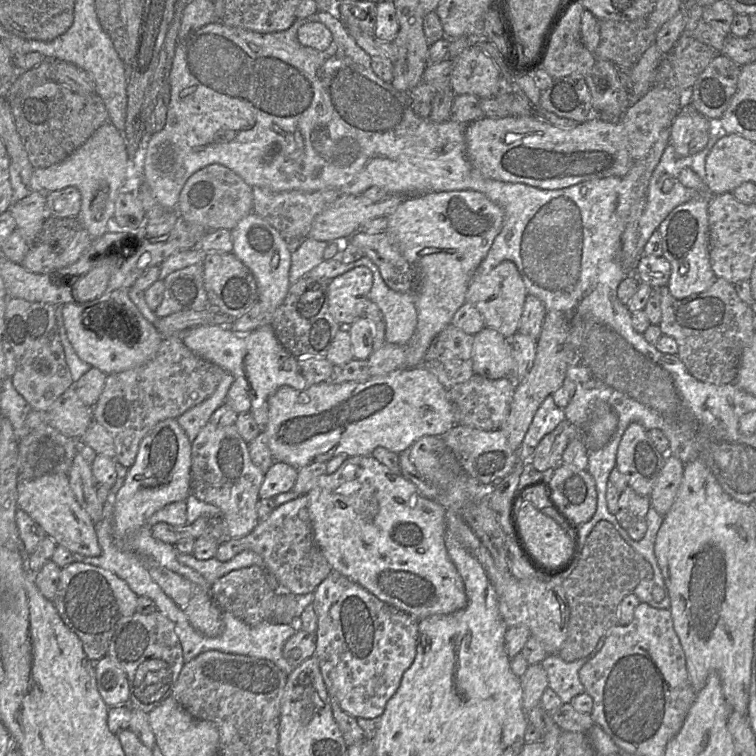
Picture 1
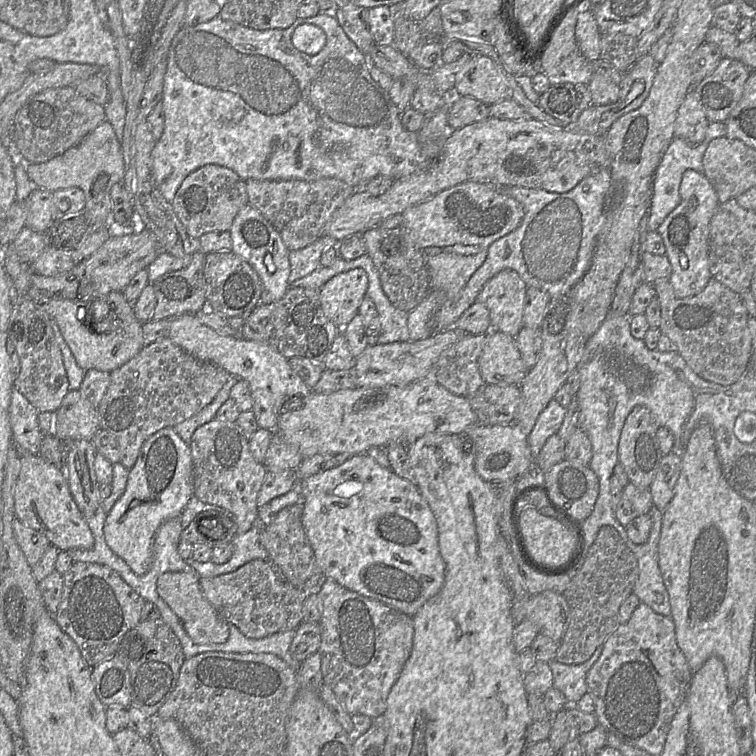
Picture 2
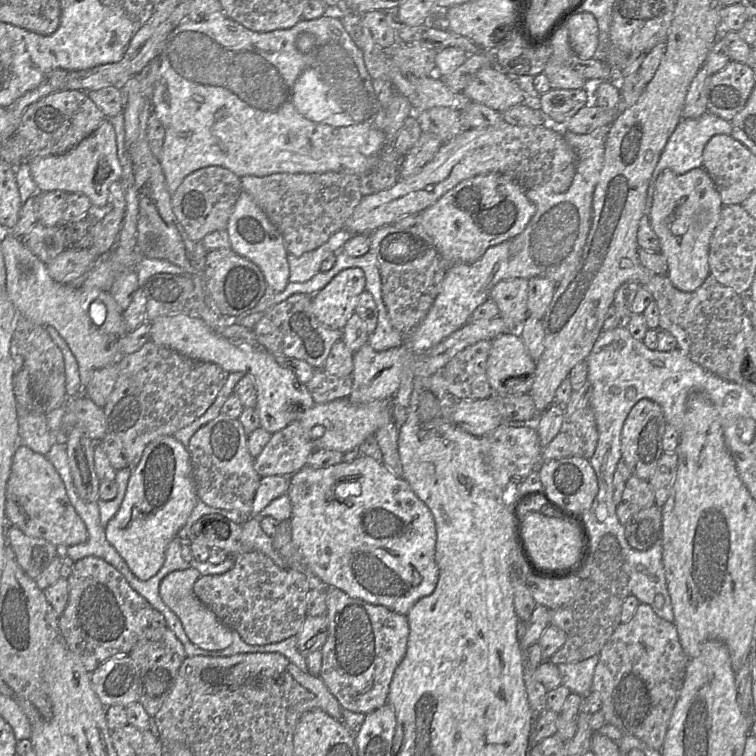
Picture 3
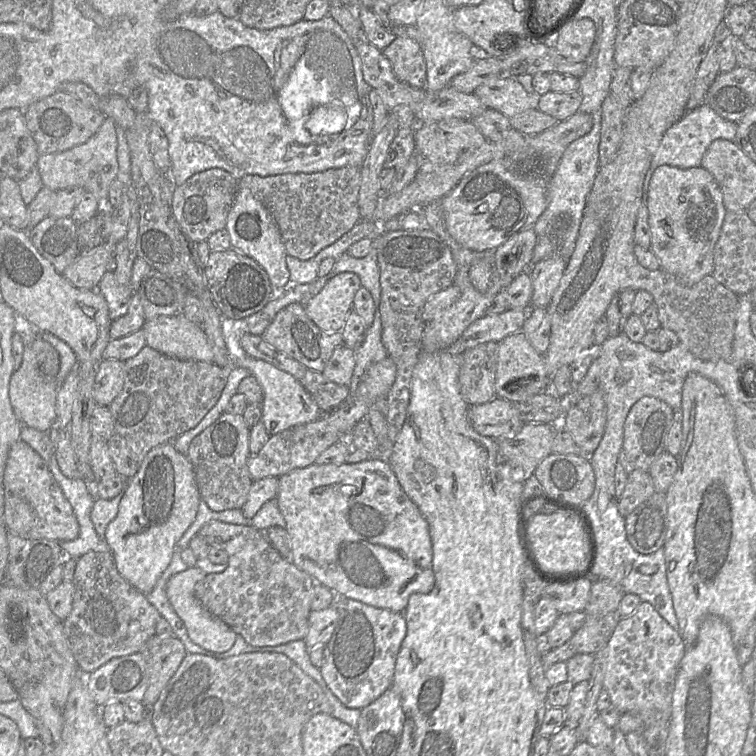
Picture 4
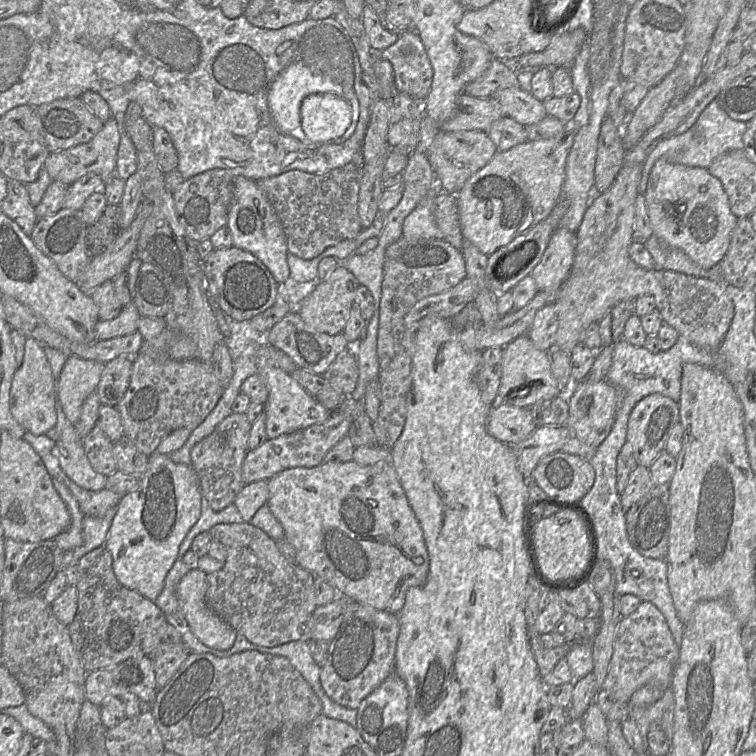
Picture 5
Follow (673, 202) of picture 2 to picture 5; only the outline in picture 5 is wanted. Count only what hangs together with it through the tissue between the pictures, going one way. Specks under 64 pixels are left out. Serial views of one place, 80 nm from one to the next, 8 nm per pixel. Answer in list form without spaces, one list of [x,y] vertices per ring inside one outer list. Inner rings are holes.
[[[713,100],[687,131],[661,140],[653,146],[650,156],[643,165],[638,193],[644,196],[650,171],[654,163],[660,158],[676,164],[707,169],[718,156],[734,150],[742,151],[744,148],[743,134],[747,129],[747,125],[746,122],[730,118],[718,102]]]

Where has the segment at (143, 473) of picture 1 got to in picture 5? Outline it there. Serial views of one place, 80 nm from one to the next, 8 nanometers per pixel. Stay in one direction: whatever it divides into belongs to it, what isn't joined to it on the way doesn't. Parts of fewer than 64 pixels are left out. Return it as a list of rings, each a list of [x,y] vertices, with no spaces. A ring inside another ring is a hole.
[[[157,451],[149,456],[139,487],[124,494],[109,528],[104,546],[112,555],[112,566],[118,582],[154,601],[164,587],[167,573],[178,558],[179,547],[201,515],[202,493],[192,465],[175,463],[169,455]]]

